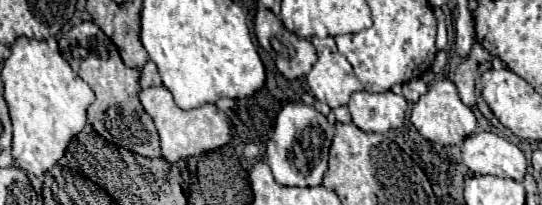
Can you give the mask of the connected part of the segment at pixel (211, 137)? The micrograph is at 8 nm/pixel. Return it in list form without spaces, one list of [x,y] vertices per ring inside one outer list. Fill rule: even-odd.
[[[152,86],[146,90],[140,90],[140,102],[156,124],[156,130],[160,134],[162,156],[168,162],[176,162],[178,158],[190,158],[202,152],[216,150],[224,146],[232,136],[228,116],[222,110],[218,110],[216,104],[202,104],[192,110],[182,110],[176,106],[172,94],[164,86]]]

